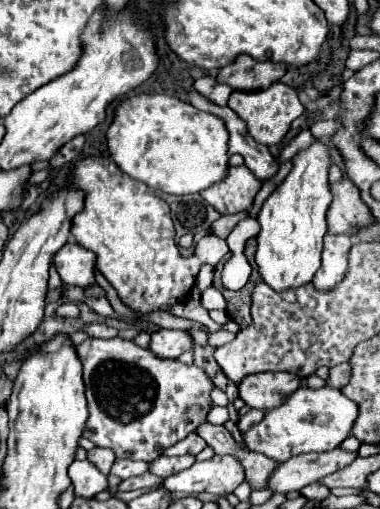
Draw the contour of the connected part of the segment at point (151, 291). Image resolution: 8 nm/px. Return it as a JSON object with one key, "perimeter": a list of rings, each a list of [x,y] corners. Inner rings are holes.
{"perimeter":[[[87,158],[81,160],[73,168],[73,180],[77,188],[85,190],[85,208],[73,218],[71,234],[81,244],[83,248],[91,250],[97,254],[97,268],[99,272],[109,280],[109,284],[115,288],[117,296],[125,306],[129,306],[133,312],[139,314],[151,314],[151,312],[167,312],[175,304],[181,304],[189,298],[191,288],[195,286],[197,274],[203,264],[217,264],[227,252],[227,242],[217,238],[215,234],[205,234],[191,256],[181,256],[179,248],[175,244],[175,228],[171,220],[171,210],[169,204],[149,192],[149,188],[139,182],[131,180],[125,172],[119,170],[119,166],[113,160],[107,158]]]}

